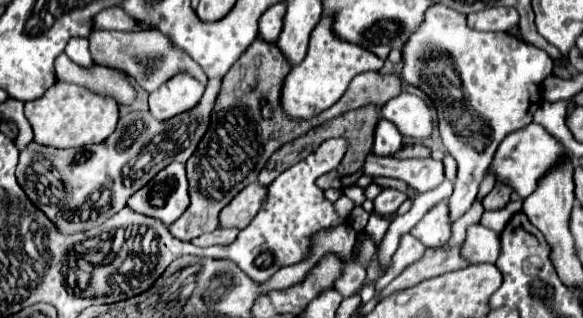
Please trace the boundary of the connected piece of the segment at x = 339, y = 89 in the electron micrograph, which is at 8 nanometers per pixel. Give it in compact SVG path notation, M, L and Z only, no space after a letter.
M321 18L317 28L311 34L309 50L305 60L299 66L293 66L289 76L283 84L283 108L293 118L311 118L333 106L347 90L349 82L367 70L381 70L383 60L377 58L373 52L365 50L363 46L357 46L353 42L345 42L333 34L333 18Z

